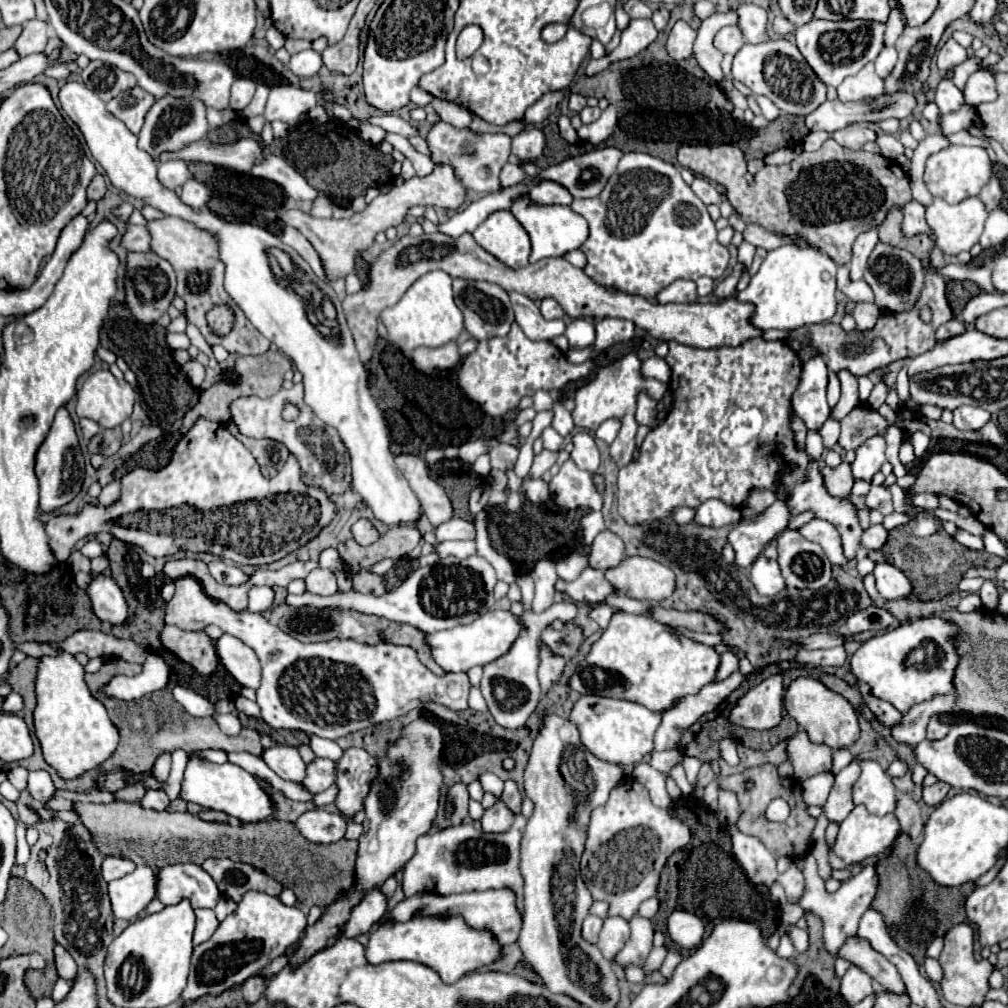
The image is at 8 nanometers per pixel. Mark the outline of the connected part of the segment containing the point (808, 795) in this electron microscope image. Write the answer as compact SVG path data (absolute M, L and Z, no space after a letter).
M817 774L811 776L809 780L803 782L803 800L805 804L815 804L815 806L823 806L829 790L833 786L833 774Z

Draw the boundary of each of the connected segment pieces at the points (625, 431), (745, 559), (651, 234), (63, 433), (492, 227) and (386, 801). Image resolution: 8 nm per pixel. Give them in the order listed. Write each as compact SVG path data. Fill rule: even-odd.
M627 354L623 360L617 360L609 366L601 366L595 372L595 378L589 384L585 384L583 390L577 392L577 396L575 396L575 402L577 402L575 424L585 428L585 430L597 430L601 422L605 422L609 418L619 418L621 420L621 430L617 434L617 440L611 444L611 458L615 460L615 464L619 468L623 468L625 464L631 462L631 456L633 456L633 450L635 450L635 432L639 428L639 424L635 420L637 394L647 392L654 400L660 400L663 398L665 390L667 390L667 384L641 376L641 360L639 360L637 354ZM587 386L591 386L591 388L587 388Z
M775 500L757 518L743 516L729 532L729 544L735 550L735 566L751 566L764 546L787 528L789 518L785 500Z
M627 152L621 158L615 174L609 178L601 196L589 200L573 200L571 208L589 222L591 234L581 250L587 254L589 260L585 274L591 276L597 284L611 286L629 294L639 294L645 298L655 298L665 286L679 278L697 280L701 276L709 276L717 280L727 270L729 250L727 246L717 242L717 228L707 212L707 206L683 182L677 166L649 154Z
M59 408L53 420L53 426L43 440L41 448L37 450L35 456L35 474L39 480L39 512L51 514L57 508L69 504L75 494L81 492L83 478L85 478L85 460L79 448L79 440L75 434L73 420L65 408Z
M509 210L493 212L473 232L475 242L505 266L517 270L529 264L529 234Z
M417 718L413 720L411 724L407 724L401 732L401 736L397 740L389 740L387 744L387 750L385 750L385 756L383 758L377 758L377 766L379 766L379 774L377 778L373 780L371 784L371 790L365 798L365 832L361 834L359 838L359 852L357 852L357 864L355 864L355 884L345 890L331 906L325 908L325 914L323 918L315 924L315 926L309 926L303 934L303 938L299 940L297 950L293 952L291 956L291 964L297 966L301 964L303 960L307 960L311 954L315 954L317 950L323 950L325 946L333 944L343 928L343 924L347 922L349 918L349 912L351 908L375 886L383 884L391 874L399 872L415 854L415 840L423 834L429 832L433 820L435 820L435 814L437 814L437 806L439 806L439 798L441 798L441 786L443 786L443 772L441 772L441 752L443 752L443 732L439 728L439 724L431 718Z

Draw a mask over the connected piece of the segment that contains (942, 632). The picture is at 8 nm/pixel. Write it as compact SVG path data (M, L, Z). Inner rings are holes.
M939 614L903 622L881 636L865 640L851 658L851 672L857 680L867 682L877 698L891 702L905 714L911 706L925 702L935 694L953 692L953 672L959 664L959 634L961 628Z

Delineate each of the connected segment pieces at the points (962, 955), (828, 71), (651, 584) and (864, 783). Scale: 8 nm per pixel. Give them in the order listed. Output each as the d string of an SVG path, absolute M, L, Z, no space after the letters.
M967 924L953 926L945 934L945 946L939 954L939 964L943 968L943 980L941 980L943 998L951 1004L957 1004L957 1006L981 1006L985 1002L985 994L989 992L987 980L993 972L993 966L985 958L975 960L973 934L975 934L975 930Z
M813 18L807 24L799 26L795 36L797 36L799 52L813 68L817 78L825 86L839 86L841 80L857 74L867 62L877 58L877 54L883 48L883 32L885 32L885 26L879 22L867 22L867 20L829 22L829 20Z
M627 556L621 564L605 570L605 578L617 592L635 600L665 600L675 590L675 576L669 566L643 556Z
M859 760L861 778L853 786L855 804L865 804L871 814L885 816L897 808L897 790L885 770L873 760Z

